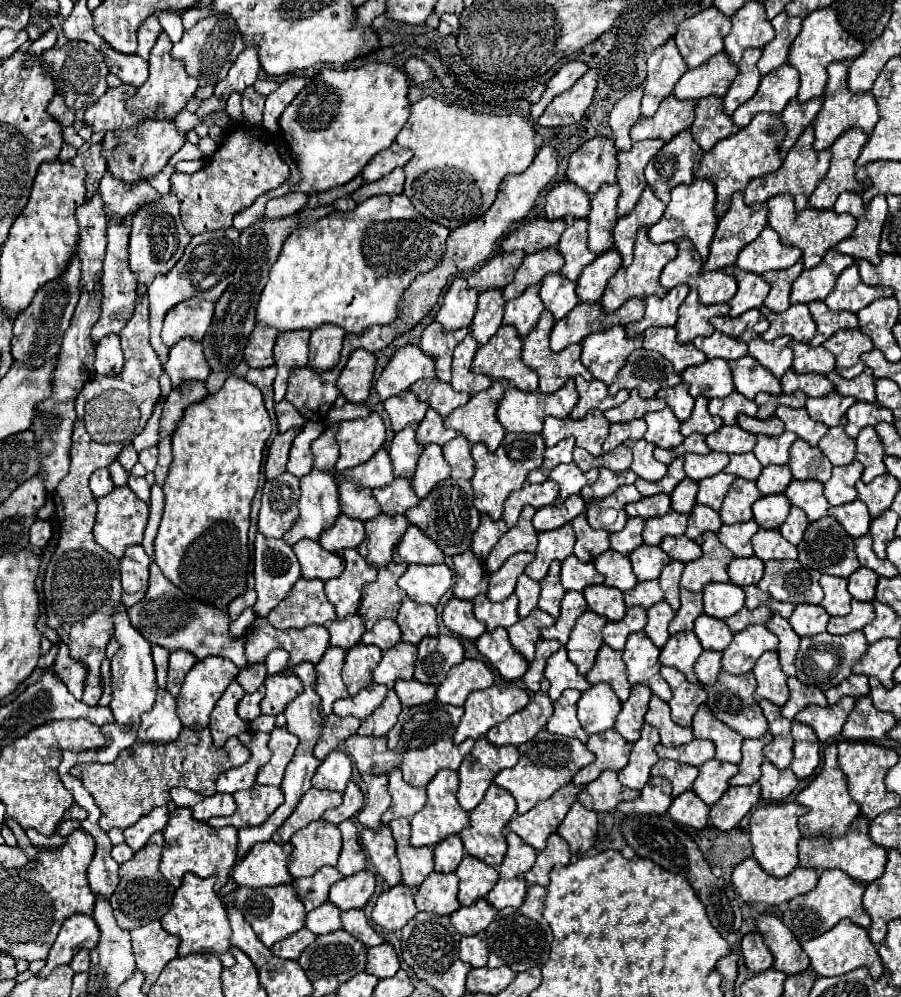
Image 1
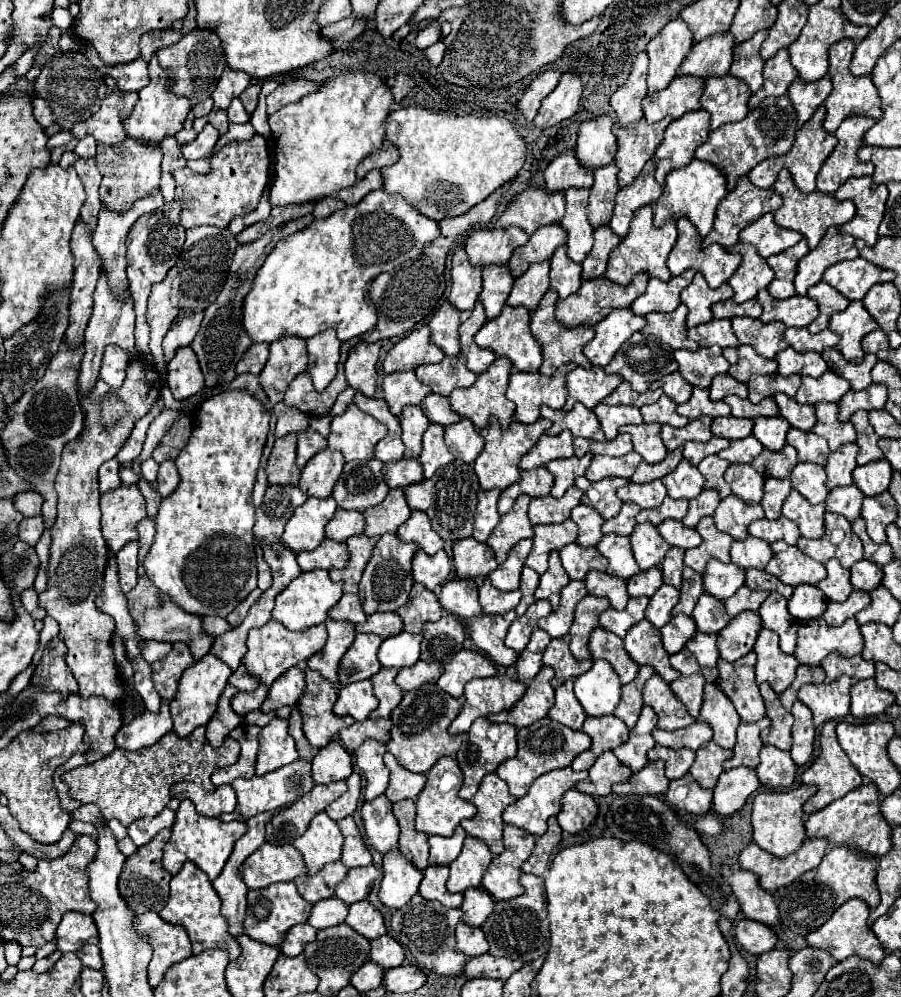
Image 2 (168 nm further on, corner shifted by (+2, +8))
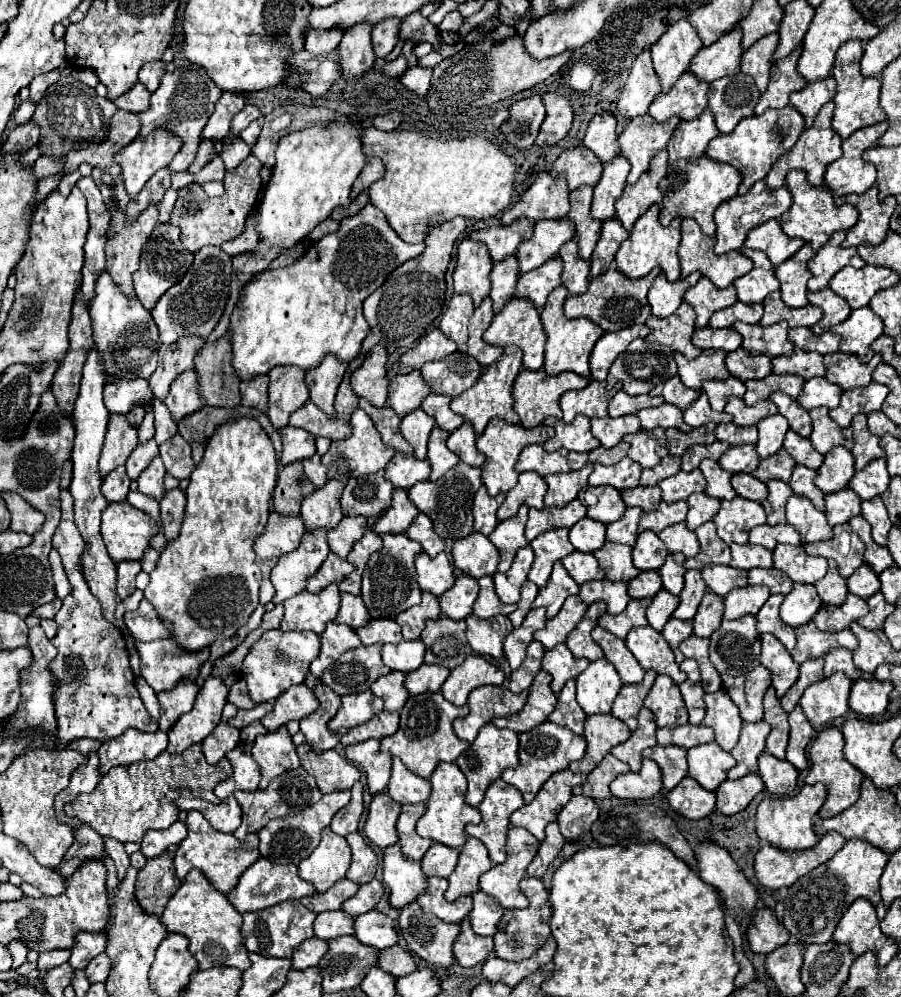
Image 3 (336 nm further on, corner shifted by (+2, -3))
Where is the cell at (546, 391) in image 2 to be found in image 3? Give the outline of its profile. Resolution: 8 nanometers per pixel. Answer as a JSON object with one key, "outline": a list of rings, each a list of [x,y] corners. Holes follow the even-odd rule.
{"outline":[[[522,370],[514,382],[514,390],[512,390],[512,398],[514,398],[514,410],[520,416],[520,424],[524,428],[536,428],[546,416],[554,416],[554,418],[562,418],[562,410],[560,410],[560,396],[568,390],[580,390],[588,384],[590,380],[584,376],[578,376],[574,372],[566,372],[566,374],[558,374],[558,376],[548,376],[542,370],[530,372],[530,370]]]}

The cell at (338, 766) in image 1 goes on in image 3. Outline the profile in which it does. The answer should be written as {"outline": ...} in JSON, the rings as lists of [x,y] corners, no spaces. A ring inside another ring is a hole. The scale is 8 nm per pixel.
{"outline":[[[298,748],[298,756],[302,760],[302,768],[314,776],[318,788],[322,794],[328,794],[328,792],[336,792],[336,790],[350,790],[354,786],[354,782],[360,780],[360,772],[354,764],[350,764],[346,758],[338,756],[338,752],[334,750],[328,750],[328,752],[322,752],[322,754],[316,754],[312,750],[306,750],[300,754],[300,748]]]}

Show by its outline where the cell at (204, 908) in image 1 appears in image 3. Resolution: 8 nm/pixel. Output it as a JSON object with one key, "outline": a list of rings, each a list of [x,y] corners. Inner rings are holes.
{"outline":[[[200,870],[188,872],[182,886],[166,904],[160,920],[168,932],[184,934],[190,940],[188,948],[190,954],[198,960],[200,970],[208,970],[212,966],[234,966],[238,970],[246,970],[250,966],[248,950],[244,948],[244,940],[240,936],[240,912],[226,900],[224,894],[210,886],[210,882],[204,878]]]}

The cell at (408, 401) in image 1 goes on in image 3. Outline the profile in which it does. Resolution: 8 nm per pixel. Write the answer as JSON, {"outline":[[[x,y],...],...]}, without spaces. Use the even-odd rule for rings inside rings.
{"outline":[[[420,370],[410,374],[394,374],[388,384],[388,400],[386,404],[398,414],[406,416],[408,412],[420,408],[422,400],[430,394],[428,384],[424,384]]]}

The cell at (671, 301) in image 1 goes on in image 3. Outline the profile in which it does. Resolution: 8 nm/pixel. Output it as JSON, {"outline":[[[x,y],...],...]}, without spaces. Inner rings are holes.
{"outline":[[[660,274],[650,292],[648,292],[648,302],[650,302],[650,314],[656,316],[656,318],[666,318],[666,316],[672,316],[678,306],[682,304],[684,300],[684,292],[694,286],[698,282],[700,274],[690,274],[688,278],[680,278],[676,282],[668,282],[664,274]]]}

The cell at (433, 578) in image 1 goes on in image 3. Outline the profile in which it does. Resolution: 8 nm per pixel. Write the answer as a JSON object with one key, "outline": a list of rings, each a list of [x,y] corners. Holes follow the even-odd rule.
{"outline":[[[420,552],[416,556],[416,572],[418,572],[420,590],[430,592],[434,596],[446,592],[456,580],[454,570],[444,552],[440,552],[436,558],[430,558],[424,552]]]}

